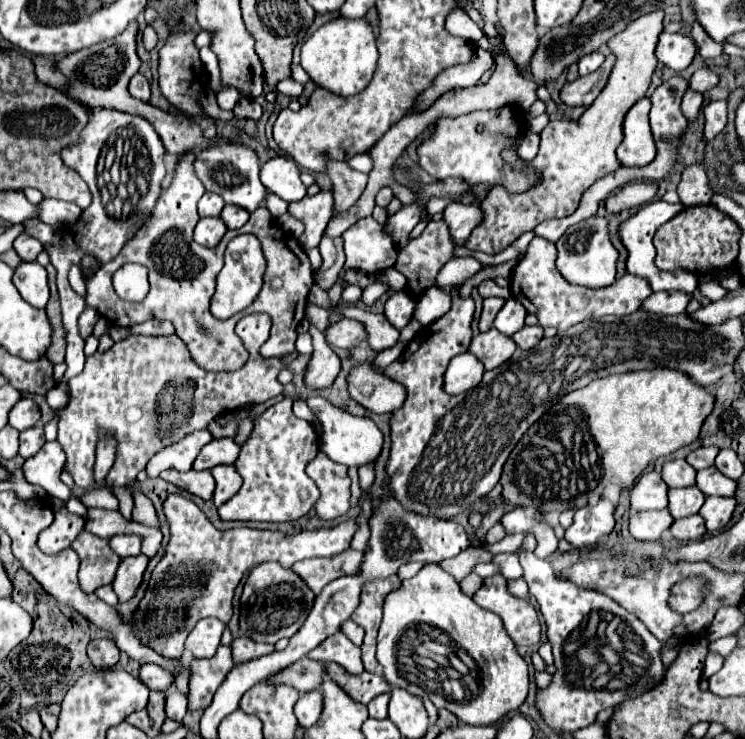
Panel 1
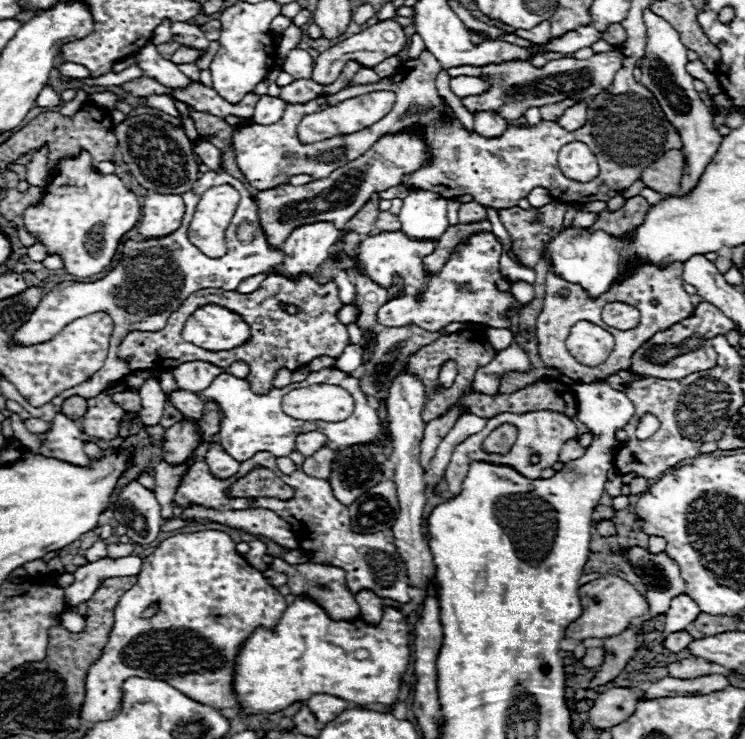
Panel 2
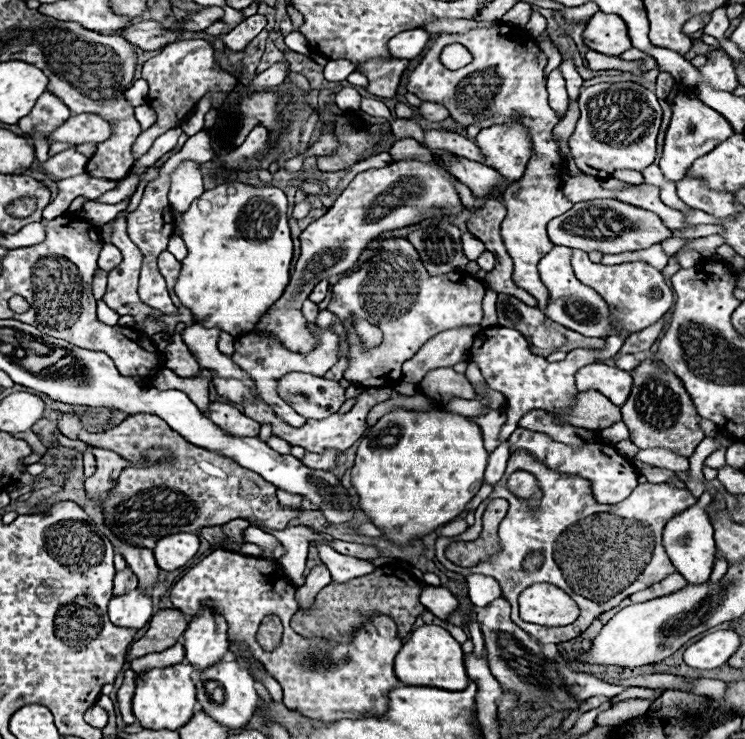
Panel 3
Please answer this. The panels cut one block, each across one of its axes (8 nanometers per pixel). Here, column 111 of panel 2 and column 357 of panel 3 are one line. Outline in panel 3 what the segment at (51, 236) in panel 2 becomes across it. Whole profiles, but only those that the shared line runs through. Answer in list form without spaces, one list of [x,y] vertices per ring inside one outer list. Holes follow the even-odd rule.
[[[434,158],[432,164],[420,160],[394,160],[384,168],[370,168],[360,172],[338,196],[336,204],[300,234],[302,254],[298,258],[290,284],[256,324],[254,332],[272,334],[294,352],[314,350],[318,338],[312,330],[306,328],[300,308],[320,280],[352,270],[362,252],[370,246],[370,242],[378,240],[384,232],[408,228],[426,218],[460,216],[462,212],[464,206],[454,186],[454,176],[450,174],[444,160]]]

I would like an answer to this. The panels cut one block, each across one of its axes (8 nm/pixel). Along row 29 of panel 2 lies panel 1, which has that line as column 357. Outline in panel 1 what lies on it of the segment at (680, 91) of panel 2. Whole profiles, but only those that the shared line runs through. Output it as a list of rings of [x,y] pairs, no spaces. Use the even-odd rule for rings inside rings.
[[[336,632],[328,640],[324,640],[324,644],[314,648],[308,656],[316,660],[334,660],[344,666],[350,674],[360,674],[364,670],[360,660],[360,648],[352,644],[342,632]]]

